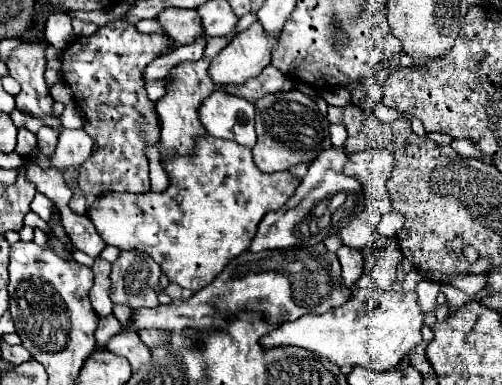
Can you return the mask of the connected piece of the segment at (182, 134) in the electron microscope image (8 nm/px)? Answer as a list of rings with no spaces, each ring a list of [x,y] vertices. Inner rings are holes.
[[[202,57],[199,61],[187,61],[171,69],[173,83],[169,85],[169,91],[163,99],[157,101],[157,115],[161,119],[161,161],[167,157],[177,157],[177,155],[193,155],[195,139],[201,135],[207,135],[203,131],[203,123],[199,121],[199,105],[217,89],[215,83],[208,75],[208,68],[211,61]]]

